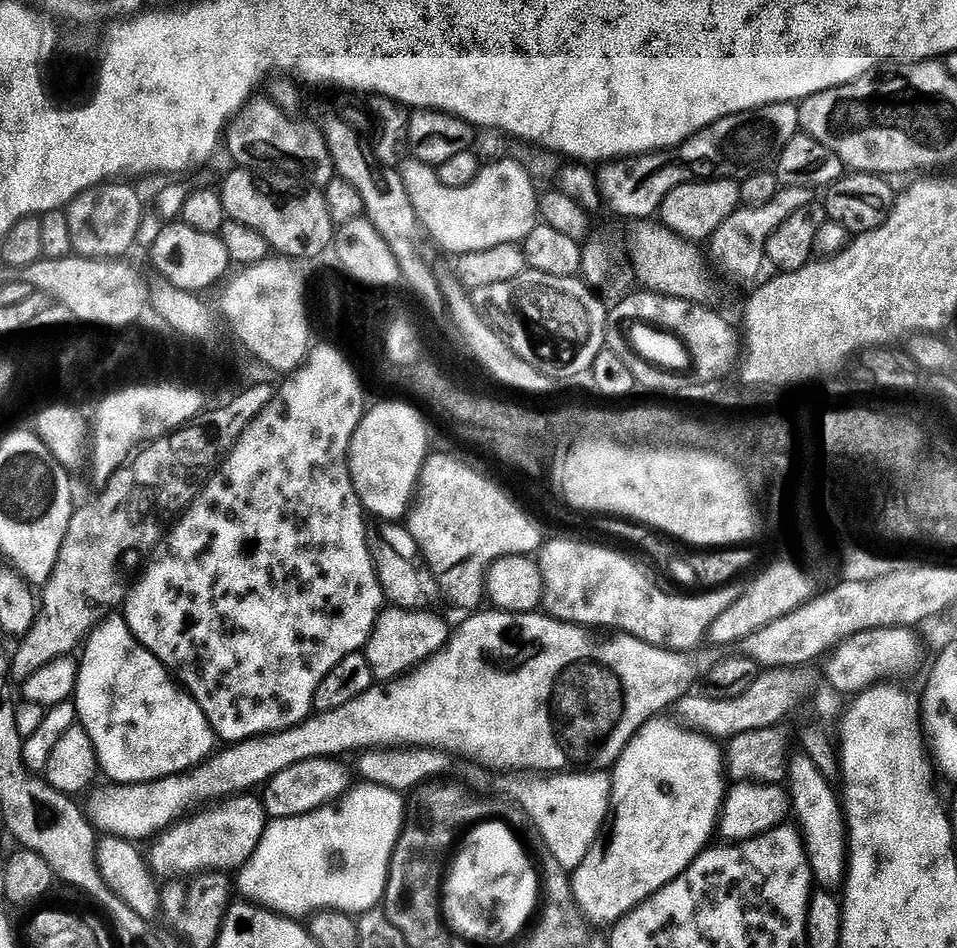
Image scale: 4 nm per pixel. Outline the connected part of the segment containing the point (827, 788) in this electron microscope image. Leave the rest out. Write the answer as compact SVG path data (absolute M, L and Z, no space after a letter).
M807 758L793 759L789 763L786 787L792 798L791 815L794 820L796 816L795 823L804 838L815 887L831 893L843 889L848 875L848 822L844 818L841 797Z

